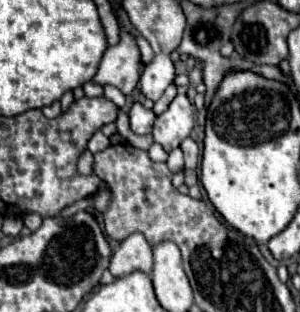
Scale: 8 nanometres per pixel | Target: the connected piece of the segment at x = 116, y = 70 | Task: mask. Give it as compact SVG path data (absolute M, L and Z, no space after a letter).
M120 27L120 41L118 45L106 49L98 73L94 77L94 83L114 85L124 95L128 95L138 83L140 69L142 69L142 57L136 45L136 37L128 33L124 27Z

